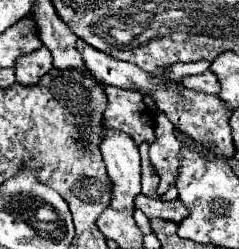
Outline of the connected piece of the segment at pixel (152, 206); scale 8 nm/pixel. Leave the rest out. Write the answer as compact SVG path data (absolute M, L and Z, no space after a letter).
M140 193L135 197L134 202L135 208L143 211L148 218L168 219L168 221L180 223L188 215L188 211L184 209L180 199L176 199L176 201L162 201L158 197L154 199Z

